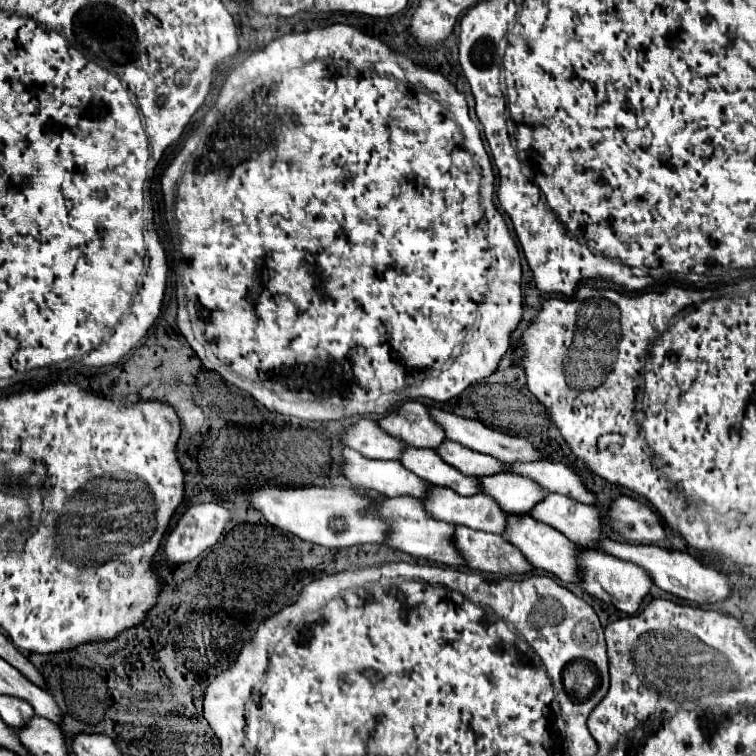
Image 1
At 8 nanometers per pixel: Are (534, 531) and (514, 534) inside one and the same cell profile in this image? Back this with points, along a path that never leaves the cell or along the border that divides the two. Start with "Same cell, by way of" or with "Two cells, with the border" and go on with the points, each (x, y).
Same cell, by way of (515, 533)

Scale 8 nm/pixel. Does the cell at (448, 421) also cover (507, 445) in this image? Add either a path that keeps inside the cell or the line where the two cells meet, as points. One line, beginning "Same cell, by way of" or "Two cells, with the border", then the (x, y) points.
Same cell, by way of (476, 441), (504, 441)

